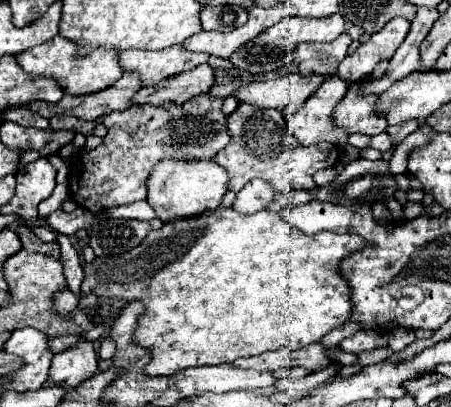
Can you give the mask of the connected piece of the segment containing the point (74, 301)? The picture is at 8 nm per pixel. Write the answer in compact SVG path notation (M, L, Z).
M66 291L66 293L60 293L58 297L54 297L54 309L62 315L72 313L76 305L78 305L78 297L72 291Z

